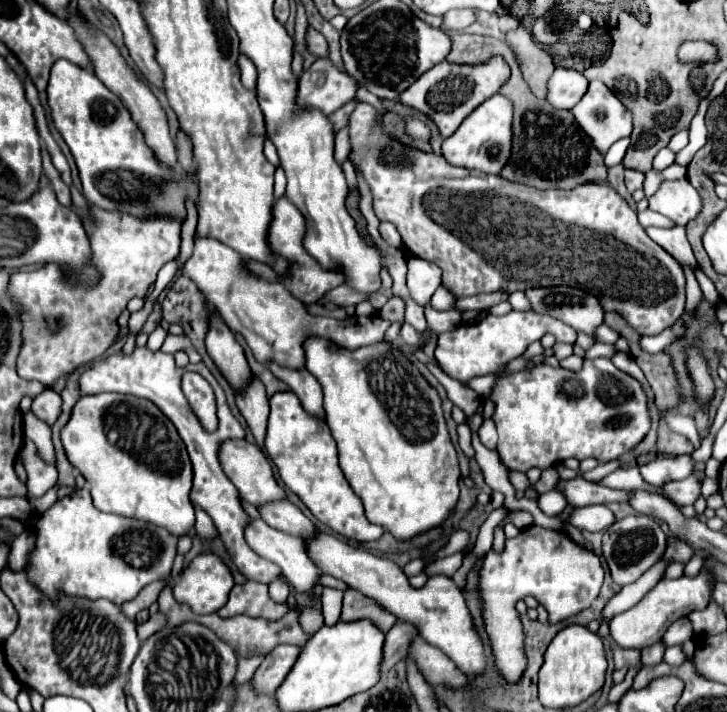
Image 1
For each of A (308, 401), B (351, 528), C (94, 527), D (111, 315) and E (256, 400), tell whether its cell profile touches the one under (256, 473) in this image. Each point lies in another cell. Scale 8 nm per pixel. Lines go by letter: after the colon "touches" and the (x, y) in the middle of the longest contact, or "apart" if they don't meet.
A: apart
B: touches (267, 456)
C: apart
D: apart
E: touches (259, 447)

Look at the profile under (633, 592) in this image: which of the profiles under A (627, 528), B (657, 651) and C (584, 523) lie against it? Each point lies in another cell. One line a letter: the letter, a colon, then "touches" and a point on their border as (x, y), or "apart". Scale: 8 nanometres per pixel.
A: touches (641, 575)
B: apart
C: apart

